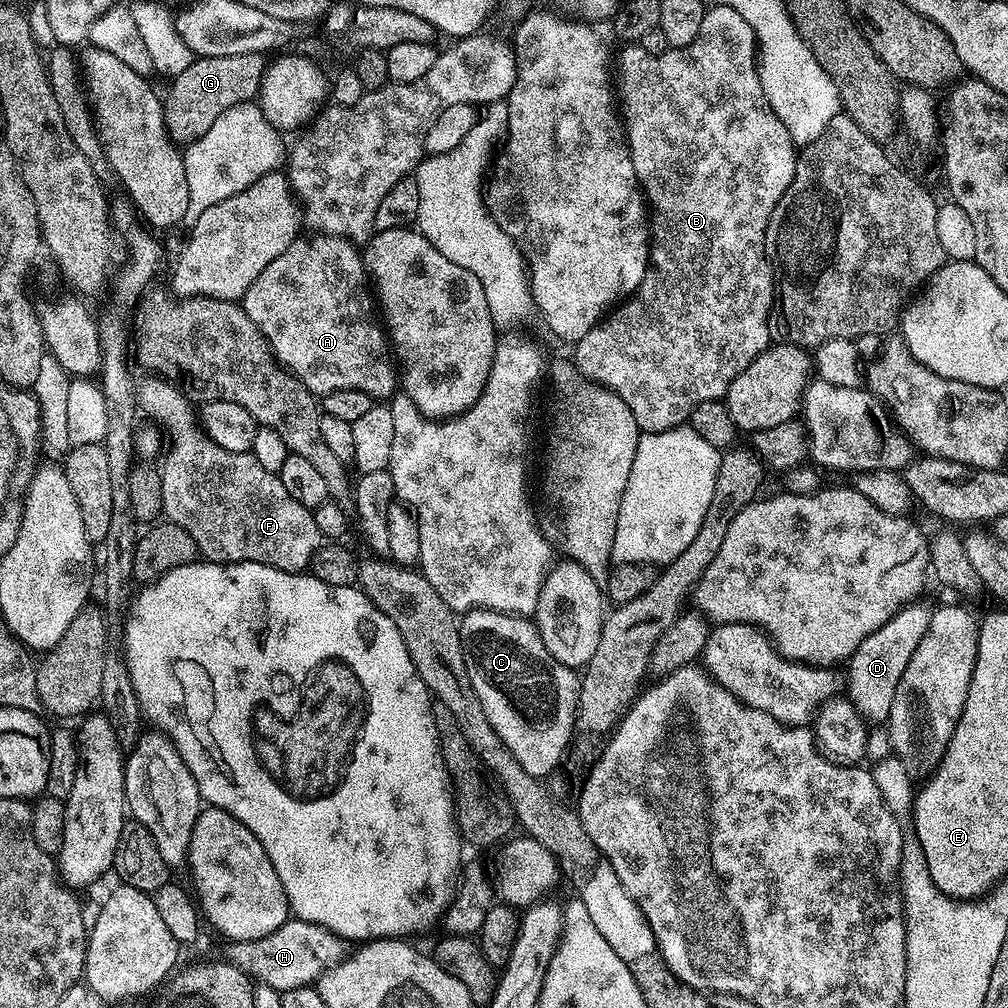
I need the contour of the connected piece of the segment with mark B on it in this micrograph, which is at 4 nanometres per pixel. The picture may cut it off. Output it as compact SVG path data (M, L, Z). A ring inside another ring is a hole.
M716 2L716 5L709 7L705 11L702 18L702 27L698 30L698 38L694 38L694 42L690 42L690 46L682 46L681 48L669 48L668 51L655 56L654 54L646 54L646 50L639 46L624 46L620 52L620 80L618 76L618 100L622 105L622 119L624 122L624 131L628 133L628 145L632 150L634 158L634 170L636 177L640 179L641 189L646 197L647 207L650 209L650 267L648 273L644 276L644 281L640 283L634 295L623 301L615 310L609 311L599 324L595 324L590 330L590 334L586 334L586 338L582 338L574 345L576 352L576 360L574 359L574 367L580 375L586 377L587 380L593 380L595 384L600 384L604 388L609 388L614 394L618 394L618 398L622 398L622 402L626 402L626 406L630 406L630 414L634 414L634 422L638 422L641 433L645 432L661 432L662 430L670 430L671 428L681 427L687 421L688 415L694 410L694 406L698 406L698 402L710 402L711 400L724 400L728 395L728 387L730 382L734 382L734 378L738 378L738 374L742 374L742 370L746 370L746 366L750 366L750 362L754 362L754 358L758 358L758 354L762 354L770 347L768 338L768 315L772 309L772 297L774 295L774 281L772 279L772 266L768 262L766 254L766 226L770 222L770 214L774 214L774 206L778 206L778 202L782 198L782 194L786 194L786 190L790 186L790 182L794 178L794 170L796 169L796 157L798 155L797 145L792 143L790 134L786 130L786 126L782 126L782 122L774 114L774 110L767 101L766 94L762 90L762 82L760 81L758 63L757 42L754 30L751 29L750 22L746 22L746 18L742 18L742 14L738 14L736 8L726 6L722 2ZM718 276L718 302L706 302L706 310L694 306L694 302L688 302L690 298L690 290L694 284L698 282L708 282L708 278ZM720 320L730 320L732 324L732 332L728 334L714 334L712 332L712 322L720 322Z

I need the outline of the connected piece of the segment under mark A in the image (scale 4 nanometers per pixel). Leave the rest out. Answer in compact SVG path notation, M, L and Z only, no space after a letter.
M301 235L290 246L286 246L286 250L282 250L282 254L278 254L278 258L274 258L274 262L270 262L270 266L266 266L262 270L262 274L254 279L254 284L244 294L243 310L250 318L250 322L254 322L254 326L258 326L258 330L264 335L264 340L271 348L280 367L288 369L292 375L297 376L312 391L313 396L323 398L329 396L334 390L362 390L377 401L387 401L397 391L398 368L394 363L393 353L390 351L390 340L386 335L385 325L378 319L378 308L374 303L373 293L370 291L370 277L366 271L365 257L362 255L361 249L344 236L312 235L316 236Z

